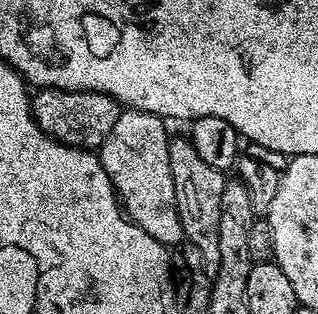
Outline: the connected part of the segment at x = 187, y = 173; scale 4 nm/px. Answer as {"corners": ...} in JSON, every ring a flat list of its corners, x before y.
{"corners":[[186,136,171,139,170,173,173,175,174,197,178,205,178,216,186,242,191,243,199,251,203,266,209,271,217,271,220,267,220,213,221,196,227,182,224,172,213,169,206,164]]}

